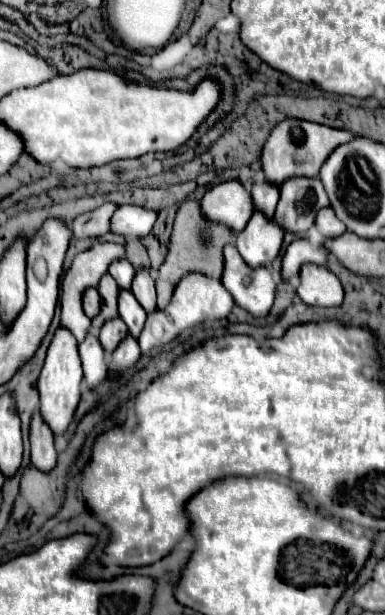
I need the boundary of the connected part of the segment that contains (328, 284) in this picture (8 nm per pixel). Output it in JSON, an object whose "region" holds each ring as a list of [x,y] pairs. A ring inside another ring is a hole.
{"region":[[[305,264],[301,268],[301,286],[297,288],[301,300],[309,306],[341,306],[343,286],[339,278],[317,264]]]}

